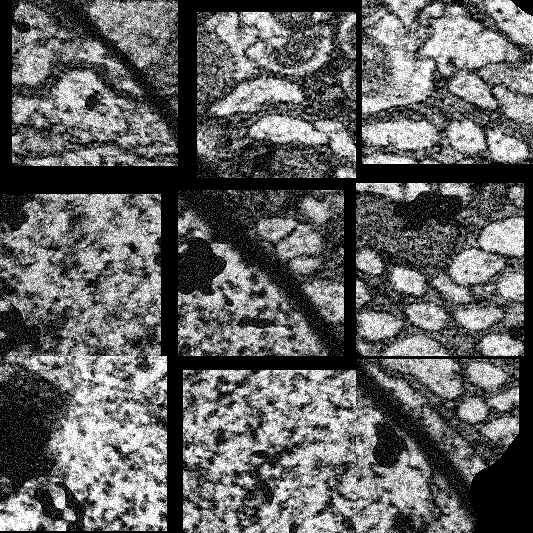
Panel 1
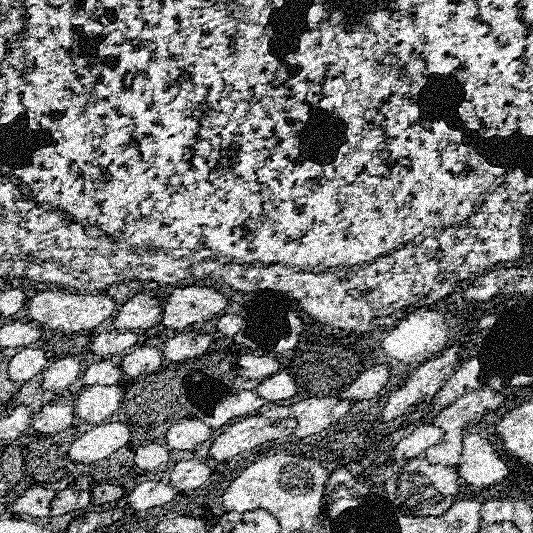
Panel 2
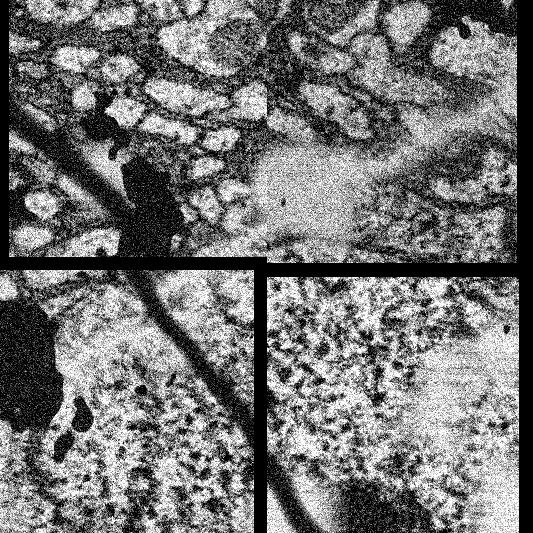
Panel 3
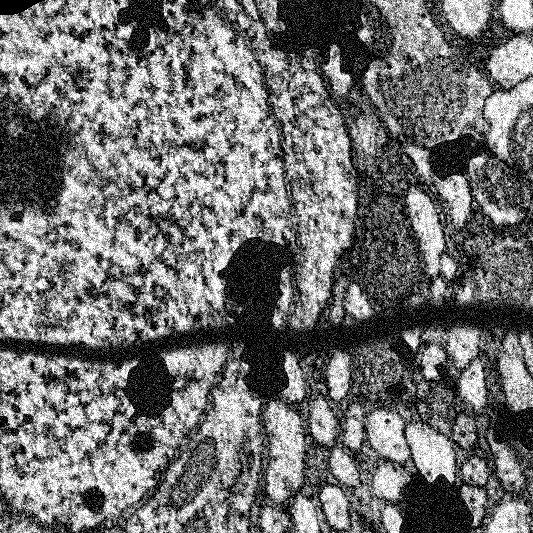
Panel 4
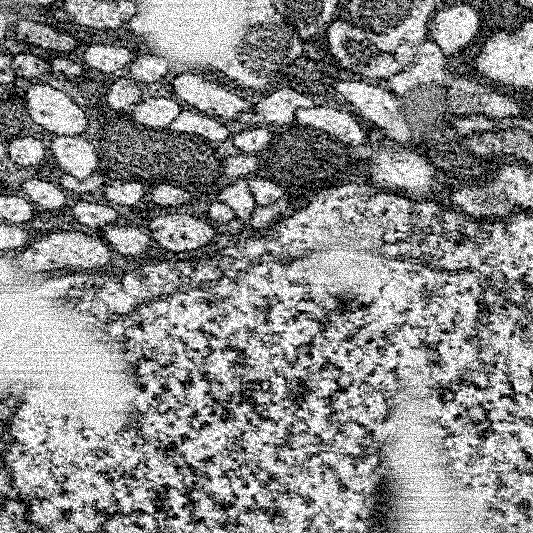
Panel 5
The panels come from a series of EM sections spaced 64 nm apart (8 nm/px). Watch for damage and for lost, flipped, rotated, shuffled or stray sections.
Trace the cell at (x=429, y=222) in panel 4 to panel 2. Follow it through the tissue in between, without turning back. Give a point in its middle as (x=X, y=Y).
(x=369, y=384)

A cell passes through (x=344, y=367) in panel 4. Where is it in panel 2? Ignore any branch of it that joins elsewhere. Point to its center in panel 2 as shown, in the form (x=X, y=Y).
(x=144, y=360)

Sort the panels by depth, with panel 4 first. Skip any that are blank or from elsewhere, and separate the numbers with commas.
4, 1, 5, 3, 2

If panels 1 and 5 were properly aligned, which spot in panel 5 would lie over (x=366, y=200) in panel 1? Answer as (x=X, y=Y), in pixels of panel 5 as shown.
(x=198, y=142)

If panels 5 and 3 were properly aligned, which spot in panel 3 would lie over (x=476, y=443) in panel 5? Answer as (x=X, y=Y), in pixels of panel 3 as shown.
(x=445, y=445)

